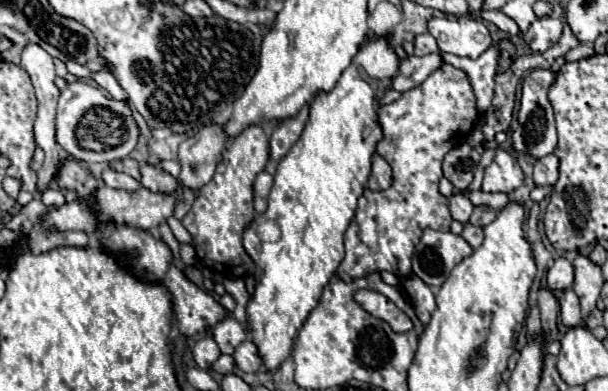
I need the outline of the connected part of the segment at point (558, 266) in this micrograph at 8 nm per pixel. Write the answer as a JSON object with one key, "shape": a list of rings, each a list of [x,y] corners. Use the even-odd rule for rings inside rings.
{"shape":[[[567,257],[555,259],[555,265],[547,271],[547,285],[553,291],[563,291],[573,285],[573,263]]]}

